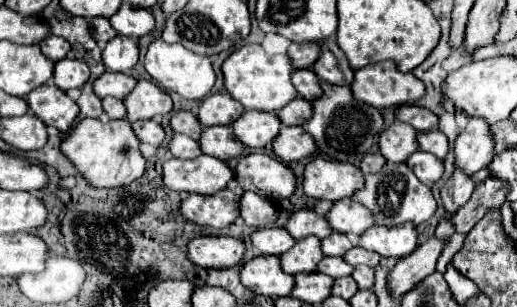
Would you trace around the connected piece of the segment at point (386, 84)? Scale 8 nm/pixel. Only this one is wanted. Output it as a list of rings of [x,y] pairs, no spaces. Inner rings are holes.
[[[385,61],[357,69],[351,91],[357,101],[385,109],[419,101],[425,85],[413,73],[401,73],[393,61]]]

